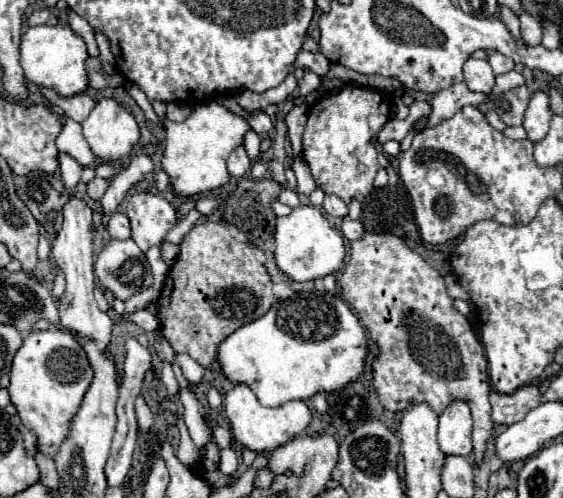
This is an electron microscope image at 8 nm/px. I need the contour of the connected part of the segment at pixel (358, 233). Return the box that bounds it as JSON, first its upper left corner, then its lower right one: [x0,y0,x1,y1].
[340,217,364,241]

